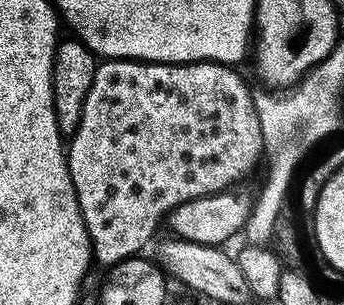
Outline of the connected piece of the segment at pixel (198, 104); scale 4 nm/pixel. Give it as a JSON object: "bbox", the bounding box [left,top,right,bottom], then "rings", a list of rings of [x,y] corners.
{"bbox":[67,59,263,269],"rings":[[[106,59],[98,62],[97,72],[95,73],[95,81],[91,81],[91,89],[87,89],[87,101],[83,101],[83,113],[79,125],[75,129],[75,133],[68,140],[67,143],[67,158],[69,161],[69,172],[71,173],[71,181],[73,182],[73,192],[77,194],[79,201],[79,209],[83,221],[87,225],[87,233],[89,234],[90,241],[93,242],[93,258],[99,264],[102,263],[105,269],[114,267],[117,263],[124,263],[133,256],[140,256],[144,252],[145,247],[149,240],[158,234],[157,226],[162,225],[163,220],[168,217],[177,206],[183,205],[184,202],[189,202],[195,198],[201,198],[204,195],[219,194],[221,192],[228,192],[230,189],[236,188],[236,183],[240,181],[244,175],[249,175],[257,167],[263,159],[263,134],[259,127],[259,118],[256,117],[255,105],[253,104],[253,91],[251,87],[245,84],[245,79],[240,75],[240,70],[234,69],[227,63],[145,63],[142,59]]]}

